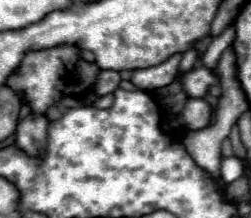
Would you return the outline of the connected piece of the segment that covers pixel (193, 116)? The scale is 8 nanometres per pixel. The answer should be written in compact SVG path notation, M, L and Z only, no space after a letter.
M188 99L184 105L184 115L180 113L180 119L188 129L204 129L212 121L210 103L206 99Z

